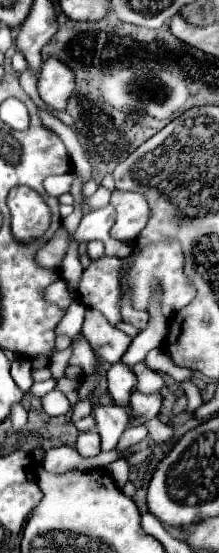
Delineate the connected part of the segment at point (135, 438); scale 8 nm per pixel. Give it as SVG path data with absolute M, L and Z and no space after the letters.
M134 426L132 430L126 430L122 436L120 436L120 442L118 442L118 446L116 446L116 450L118 452L124 452L124 450L128 450L130 446L134 446L134 444L138 444L142 438L146 438L146 428L142 428L142 426Z

